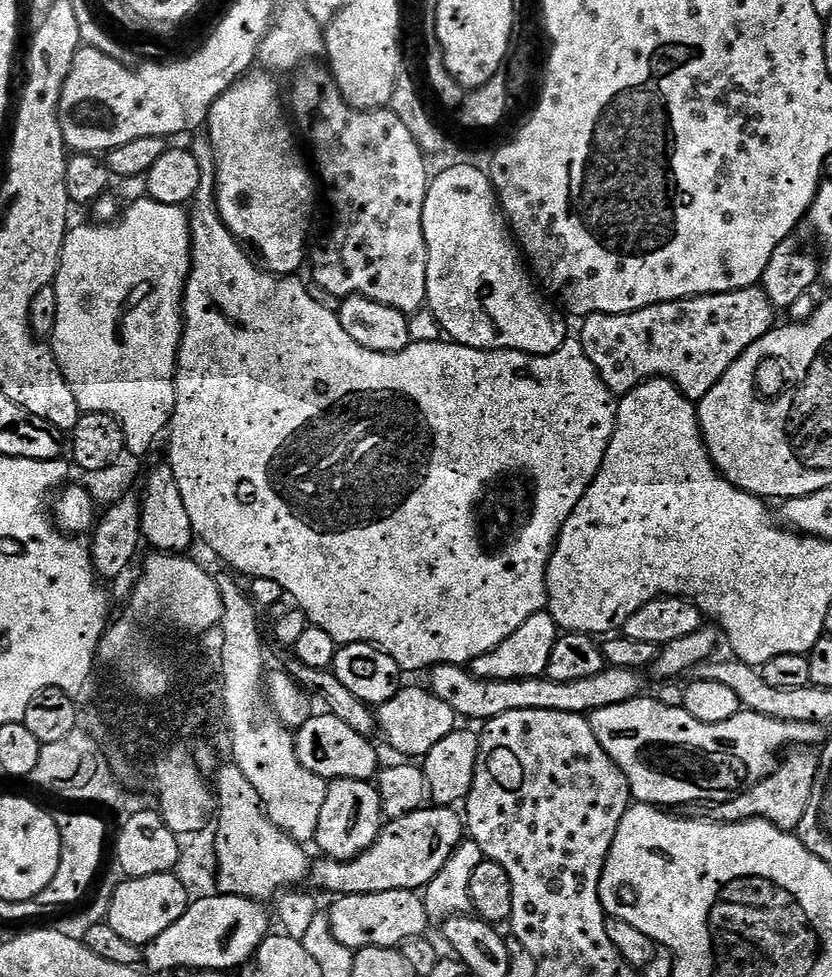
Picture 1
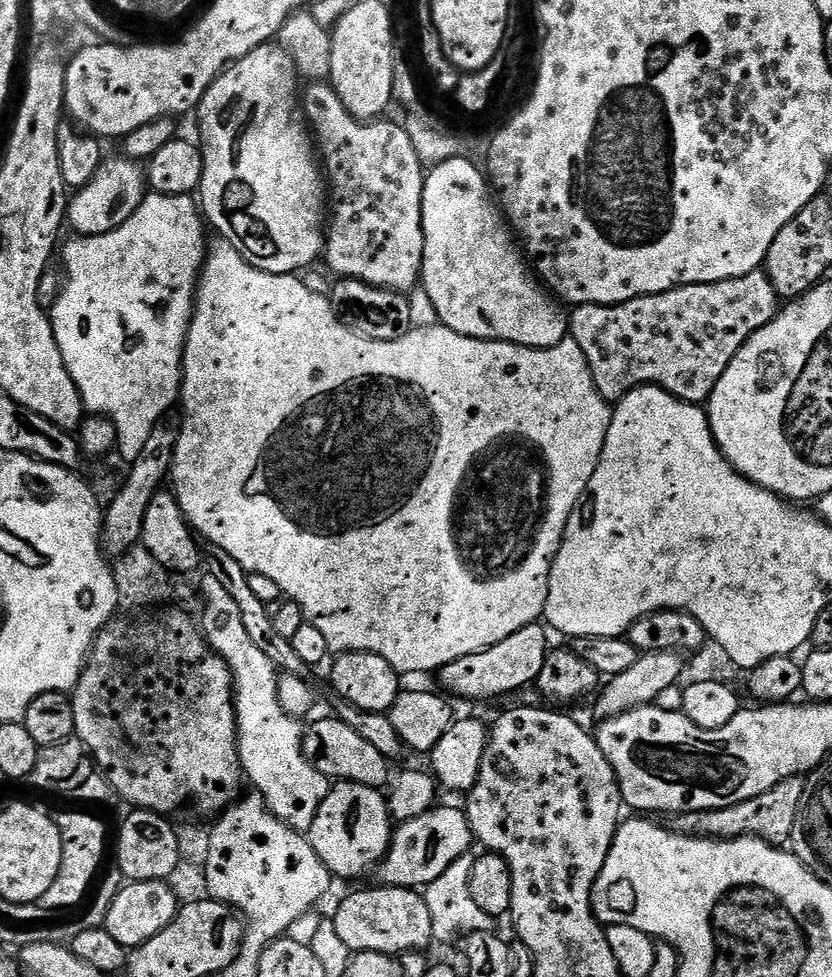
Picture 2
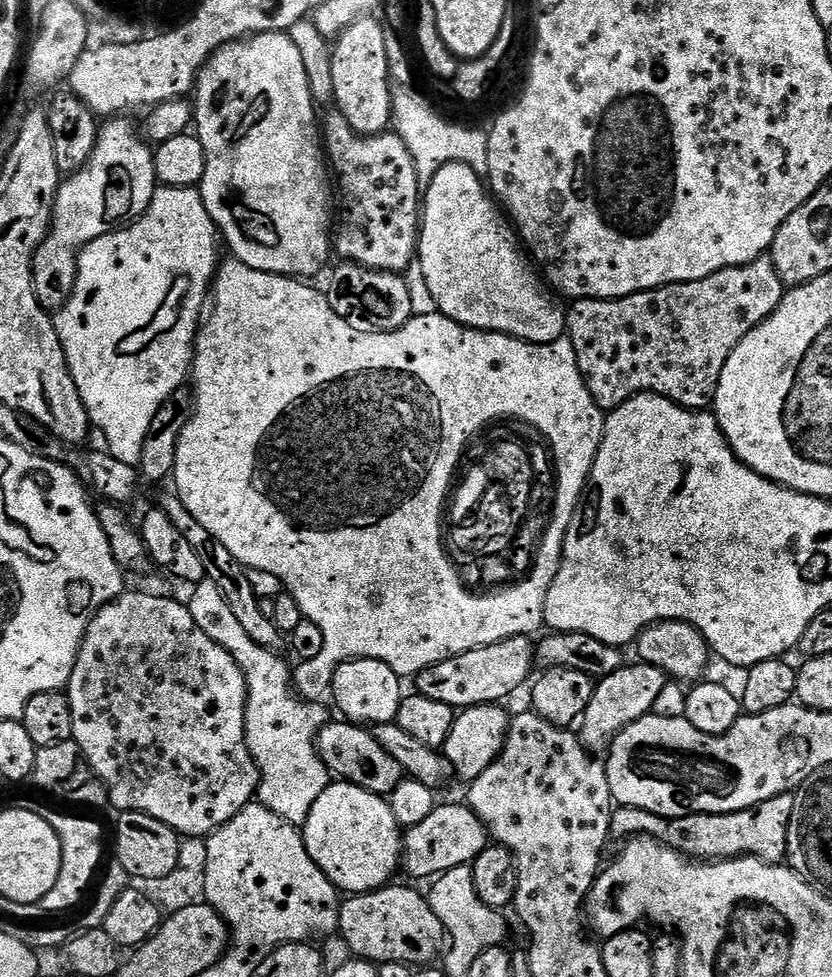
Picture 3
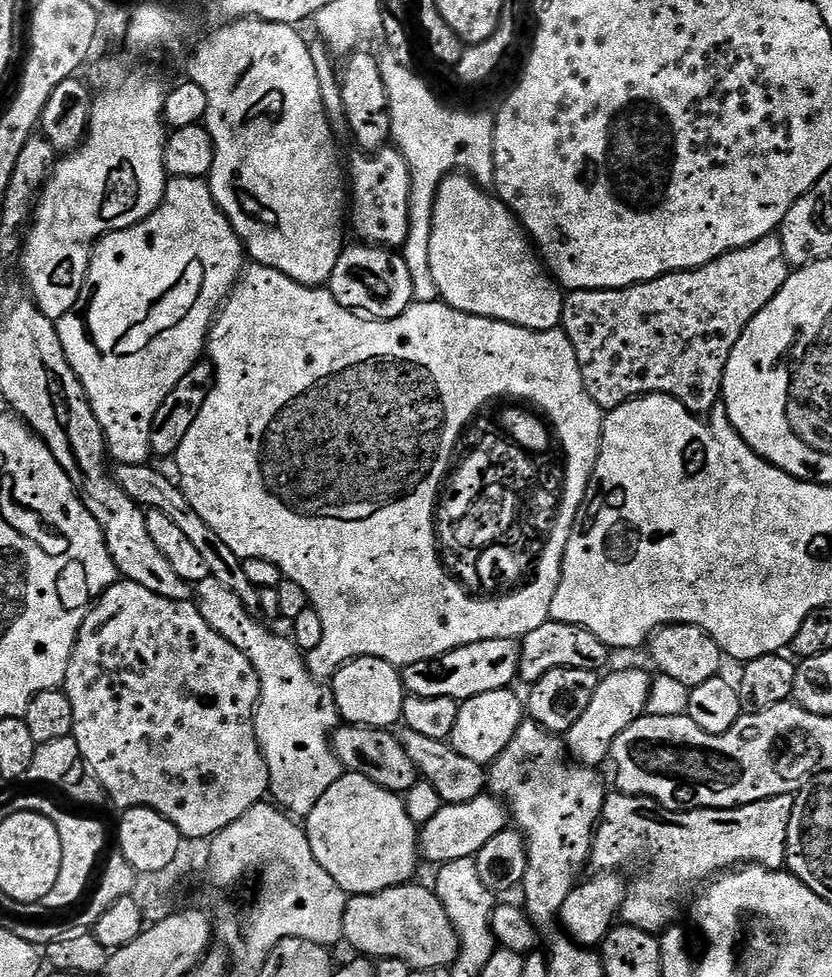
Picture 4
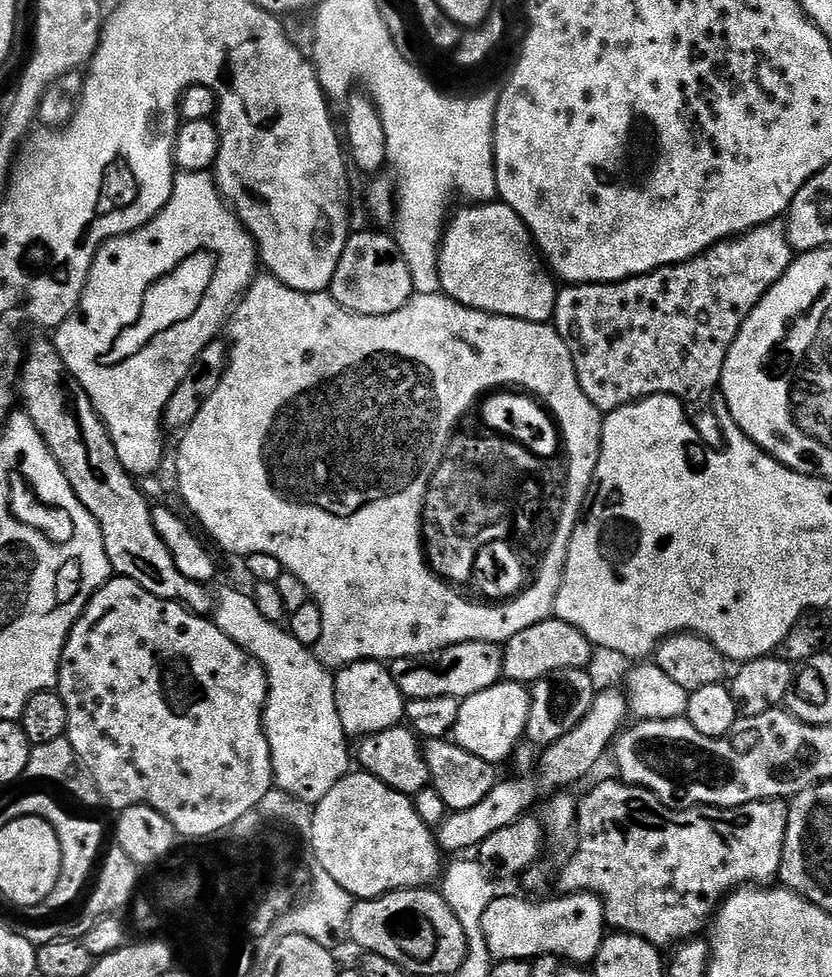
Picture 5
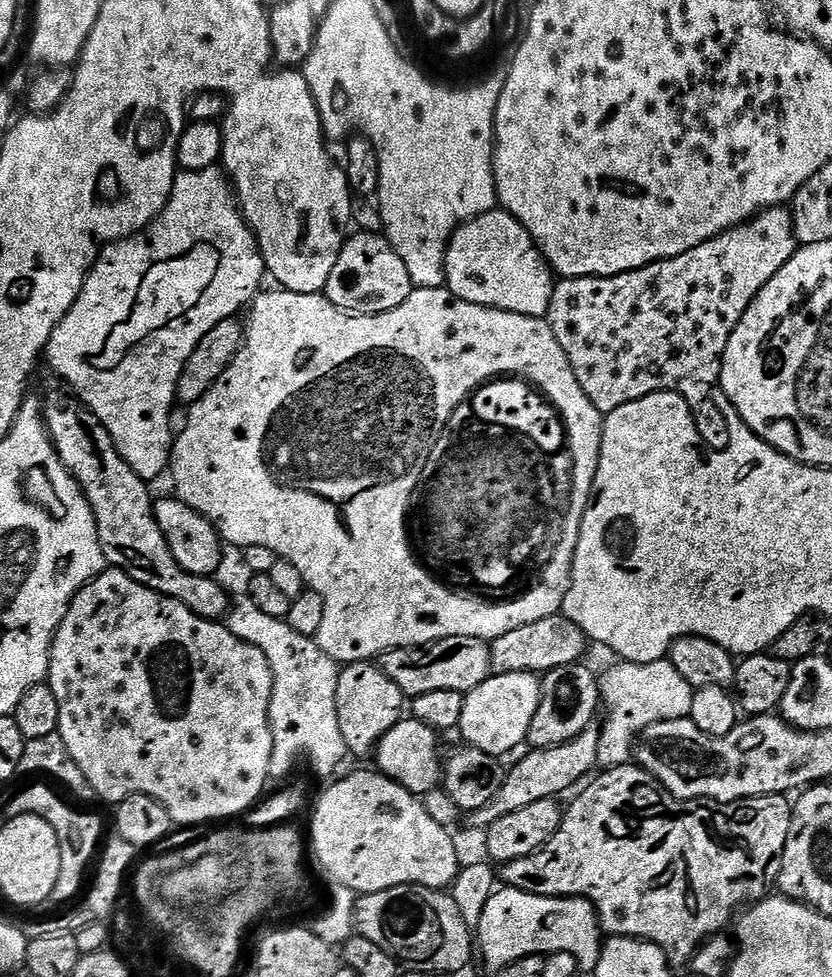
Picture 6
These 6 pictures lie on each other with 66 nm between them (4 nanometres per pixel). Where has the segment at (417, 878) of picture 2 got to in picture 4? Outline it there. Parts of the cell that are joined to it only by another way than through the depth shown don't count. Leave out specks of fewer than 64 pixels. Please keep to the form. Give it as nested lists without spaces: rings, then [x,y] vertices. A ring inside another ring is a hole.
[[[485,794],[478,800],[472,800],[467,804],[445,803],[426,822],[418,832],[418,847],[420,855],[425,861],[429,860],[434,866],[446,865],[458,862],[459,859],[473,859],[494,838],[494,834],[505,831],[510,824],[510,814],[499,799]]]

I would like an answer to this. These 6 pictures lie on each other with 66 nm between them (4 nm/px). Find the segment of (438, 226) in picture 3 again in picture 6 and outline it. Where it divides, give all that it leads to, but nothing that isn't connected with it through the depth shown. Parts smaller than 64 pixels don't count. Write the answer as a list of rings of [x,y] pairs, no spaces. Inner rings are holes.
[[[493,210],[476,216],[457,228],[444,259],[444,278],[448,291],[453,292],[458,299],[465,300],[467,304],[481,304],[487,308],[541,318],[547,317],[554,287],[554,273],[540,247],[532,241],[532,235],[524,229],[522,222],[503,210]]]

